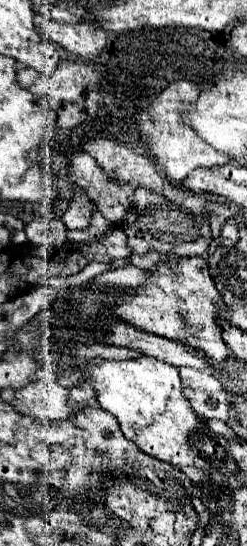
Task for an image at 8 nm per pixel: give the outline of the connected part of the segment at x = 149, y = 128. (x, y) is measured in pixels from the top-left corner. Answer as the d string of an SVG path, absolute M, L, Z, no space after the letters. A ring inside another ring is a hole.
M176 81L176 83L170 83L166 89L162 89L158 97L154 97L154 101L146 107L140 118L139 111L134 114L134 119L146 141L146 147L150 149L150 157L156 159L160 165L160 171L176 183L188 177L188 173L198 167L222 165L222 163L228 163L230 159L222 153L216 153L216 149L206 145L206 141L200 141L200 137L188 131L188 125L180 121L180 115L176 113L176 109L180 109L180 101L196 101L196 97L198 97L198 87L194 83Z

